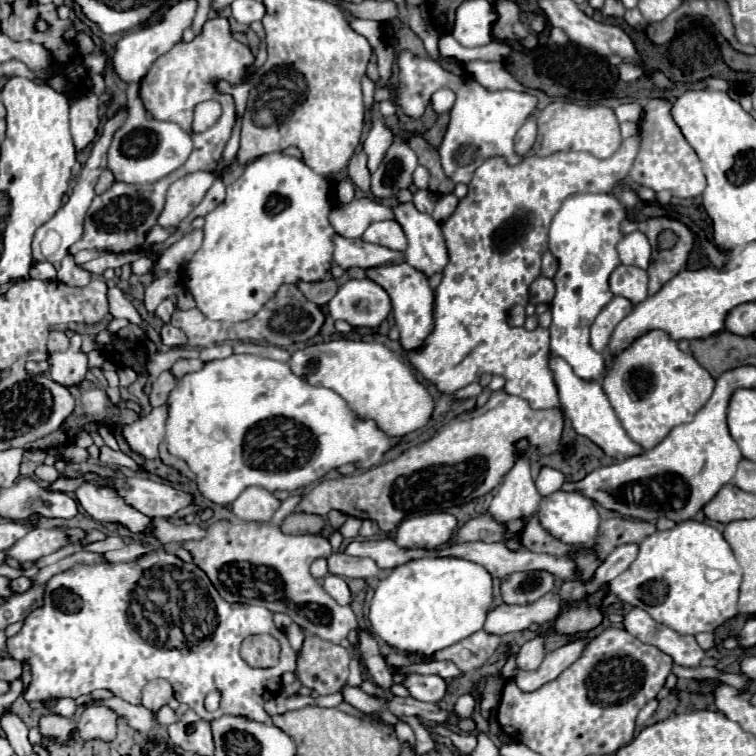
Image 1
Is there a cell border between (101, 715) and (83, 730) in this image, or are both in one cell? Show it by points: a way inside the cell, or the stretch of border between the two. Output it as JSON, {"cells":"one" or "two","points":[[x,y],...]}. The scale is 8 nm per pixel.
{"cells":"one","points":[[89,730]]}

